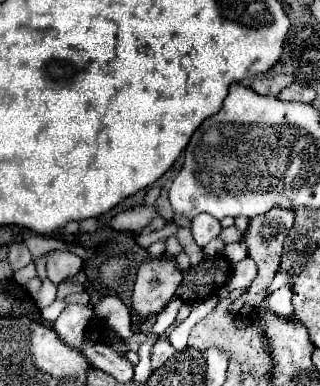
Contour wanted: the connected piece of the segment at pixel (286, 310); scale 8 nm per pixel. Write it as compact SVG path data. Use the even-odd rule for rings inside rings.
M284 285L284 287L280 287L278 291L274 291L272 295L266 297L266 299L260 303L258 311L260 311L260 313L272 311L272 313L276 313L278 317L284 317L284 319L288 319L288 321L296 321L296 315L294 315L290 297L292 297L292 289L288 289L288 285Z

